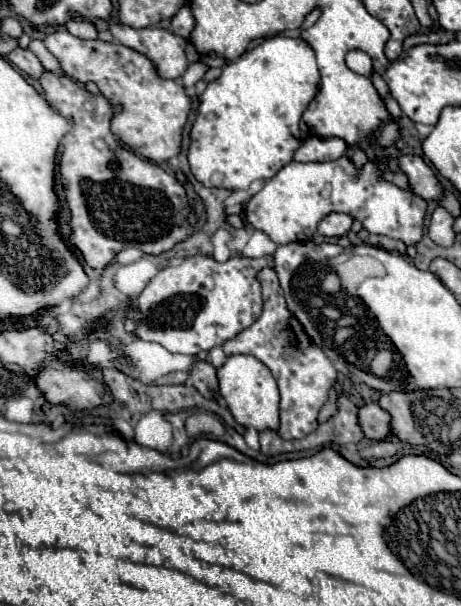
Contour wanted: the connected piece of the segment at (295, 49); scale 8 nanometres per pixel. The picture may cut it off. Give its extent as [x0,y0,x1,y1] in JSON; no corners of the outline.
[188,37,320,191]

